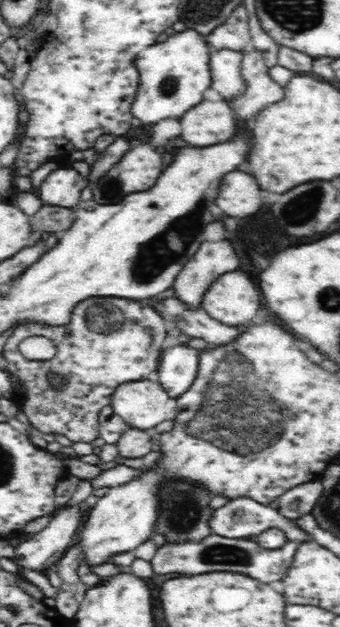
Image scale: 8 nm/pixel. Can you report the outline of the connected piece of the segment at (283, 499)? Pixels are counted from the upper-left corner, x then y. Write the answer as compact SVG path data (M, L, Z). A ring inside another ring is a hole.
M320 479L298 484L295 488L287 490L279 496L278 511L289 519L297 520L299 517L312 511L312 507L322 494L323 485Z

